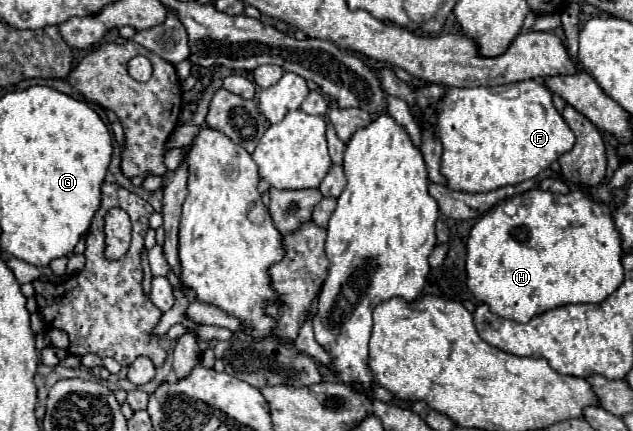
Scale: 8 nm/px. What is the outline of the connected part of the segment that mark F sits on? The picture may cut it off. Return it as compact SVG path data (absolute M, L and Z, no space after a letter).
M535 79L501 87L451 87L445 93L441 111L437 115L437 133L443 143L441 175L445 177L449 189L463 193L487 193L533 179L539 175L539 171L545 171L553 161L567 153L575 143L573 131L567 127L561 113L553 107L551 91Z

